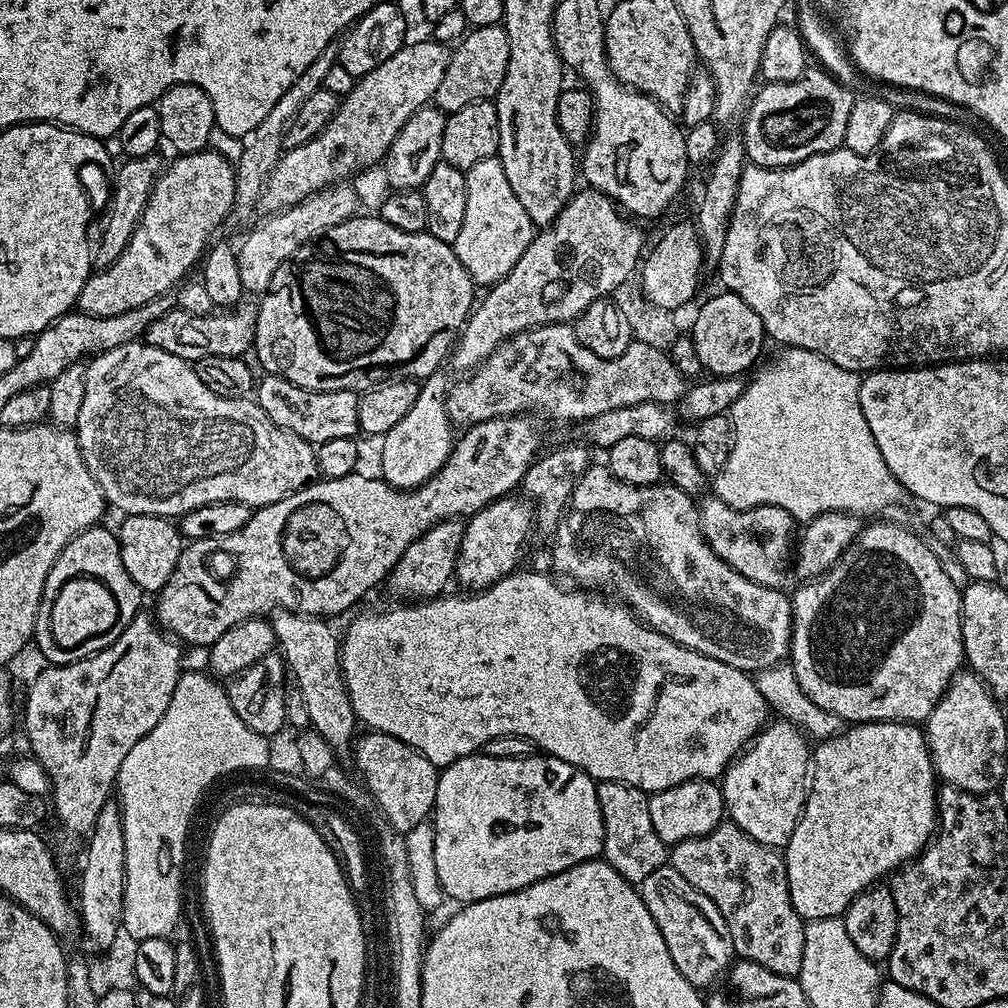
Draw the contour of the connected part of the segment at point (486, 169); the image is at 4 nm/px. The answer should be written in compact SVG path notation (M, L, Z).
M499 155L486 158L486 162L478 162L478 166L467 169L466 215L454 247L458 262L462 262L473 281L477 285L491 286L510 274L510 270L514 270L514 262L522 258L533 235L530 214L526 214L526 206L518 202L518 197L510 187Z

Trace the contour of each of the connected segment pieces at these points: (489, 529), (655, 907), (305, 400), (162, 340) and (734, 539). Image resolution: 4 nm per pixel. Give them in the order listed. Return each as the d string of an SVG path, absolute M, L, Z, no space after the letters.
M516 494L495 500L473 516L467 517L462 550L458 550L455 583L460 583L464 590L483 592L502 578L513 575L521 567L520 559L524 556L524 547L528 544L531 532L534 532L533 505Z
M671 866L654 870L654 874L638 885L638 891L642 902L646 902L646 910L650 910L650 918L654 918L658 930L662 930L666 950L670 950L670 958L674 958L674 966L678 966L682 978L698 990L711 989L734 963L730 930L718 906L714 906L706 894L698 894Z
M281 376L263 377L264 381L254 388L254 399L262 411L280 428L298 434L298 438L313 446L330 442L330 438L353 438L360 432L358 426L358 406L360 396L354 392L311 392L302 390Z
M245 298L235 308L213 310L208 316L190 314L179 306L174 306L162 318L150 322L142 340L150 346L158 346L158 350L166 350L166 354L174 354L174 358L182 358L194 362L198 358L211 356L239 356L253 347L256 339L256 309L257 305Z
M709 498L705 504L701 503L699 505L700 510L700 529L702 534L707 538L708 544L714 550L714 554L718 554L718 558L722 558L725 562L731 566L734 570L738 570L738 574L742 574L746 578L750 578L750 582L758 582L762 586L770 586L771 588L783 589L785 587L784 583L788 580L788 572L790 576L790 569L794 564L794 534L792 536L792 527L794 527L794 521L790 513L786 510L782 510L778 506L758 506L757 508L750 508L746 512L737 512L736 509L726 506L726 502L717 500L715 498Z

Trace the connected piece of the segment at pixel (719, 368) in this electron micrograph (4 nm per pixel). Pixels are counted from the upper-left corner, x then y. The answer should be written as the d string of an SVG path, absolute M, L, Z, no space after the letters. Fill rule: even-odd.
M720 290L717 296L710 297L697 310L696 317L692 320L690 335L694 342L694 350L698 350L698 359L702 362L705 373L713 377L738 376L747 373L747 368L759 358L760 351L763 350L764 344L766 345L762 318L758 318L758 314L754 314L754 310L750 310L750 306L742 302L742 298L738 298L733 292L727 290Z

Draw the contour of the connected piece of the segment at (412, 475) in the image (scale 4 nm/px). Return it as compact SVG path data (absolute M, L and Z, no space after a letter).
M440 369L420 384L418 398L401 422L381 437L381 477L400 491L418 488L433 477L448 461L454 447L453 425L448 414L448 390L451 379L447 371Z

